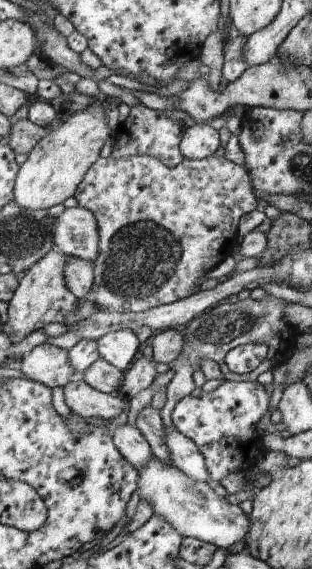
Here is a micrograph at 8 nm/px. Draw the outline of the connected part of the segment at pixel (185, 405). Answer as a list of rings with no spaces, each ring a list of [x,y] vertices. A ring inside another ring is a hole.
[[[223,380],[213,392],[203,391],[196,397],[184,397],[176,405],[172,415],[174,424],[183,435],[195,441],[214,483],[225,479],[229,473],[248,473],[249,467],[266,454],[265,435],[261,435],[255,425],[267,411],[272,411],[270,399],[271,393],[268,394],[261,383]]]

